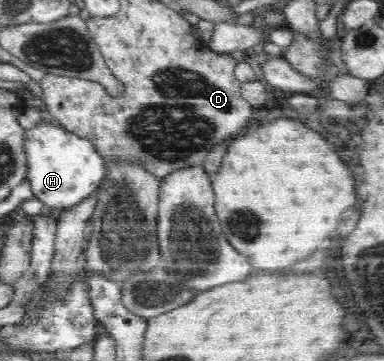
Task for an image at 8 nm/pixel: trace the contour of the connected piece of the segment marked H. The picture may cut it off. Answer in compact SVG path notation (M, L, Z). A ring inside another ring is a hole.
M51 121L26 130L23 149L29 167L25 178L31 184L33 198L43 202L46 210L68 209L79 204L81 200L95 193L106 177L105 159L97 152L95 145L89 139L67 132Z

